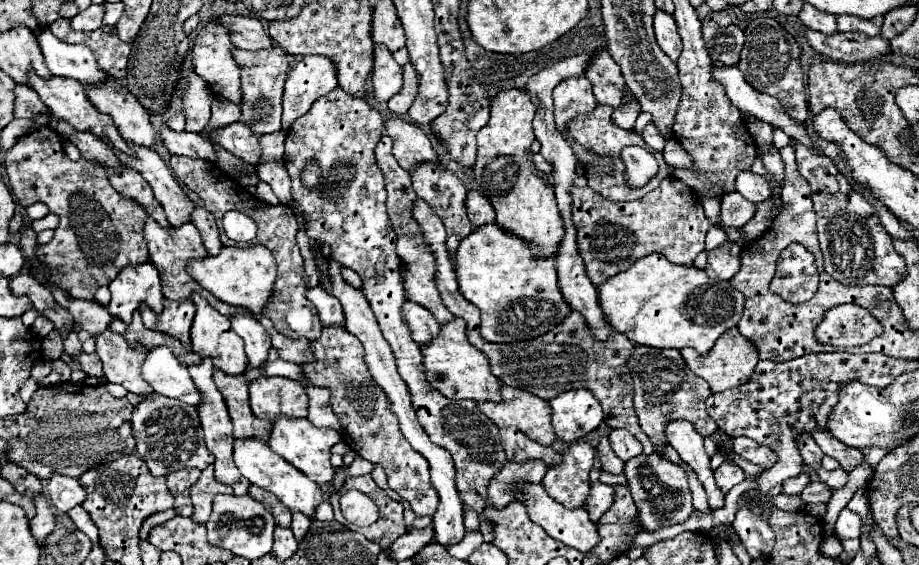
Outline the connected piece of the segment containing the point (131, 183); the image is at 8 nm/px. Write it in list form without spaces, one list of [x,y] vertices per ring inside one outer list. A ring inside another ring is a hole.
[[[124,167],[124,171],[120,175],[112,175],[112,171],[106,171],[112,187],[122,193],[124,197],[136,201],[140,207],[144,207],[148,211],[148,215],[160,225],[160,227],[166,227],[170,229],[170,223],[164,215],[164,209],[156,203],[154,195],[152,195],[152,189],[148,187],[148,183],[144,181],[144,177],[140,173],[136,173],[134,169],[130,167]]]

